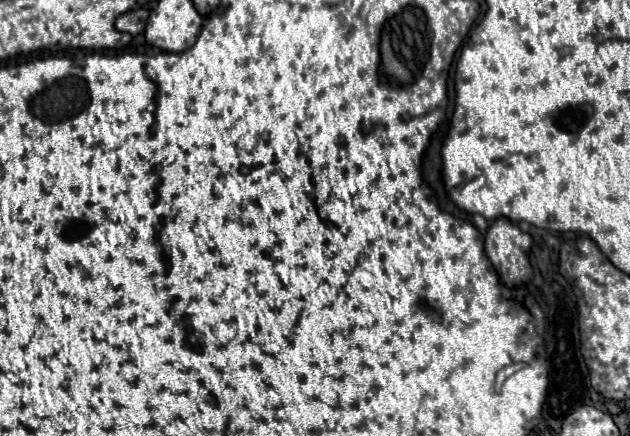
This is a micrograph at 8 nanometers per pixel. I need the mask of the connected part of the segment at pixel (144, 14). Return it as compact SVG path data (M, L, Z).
M140 7L136 11L128 11L128 13L122 13L118 19L116 19L116 29L118 31L126 31L126 33L132 33L132 35L138 35L144 31L144 23L148 21L148 9L146 7Z

